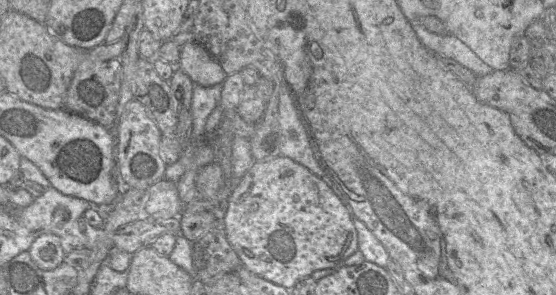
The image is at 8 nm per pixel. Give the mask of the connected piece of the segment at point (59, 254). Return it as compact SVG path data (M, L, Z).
M50 233L36 238L28 251L33 262L42 270L57 268L66 256L60 237Z

